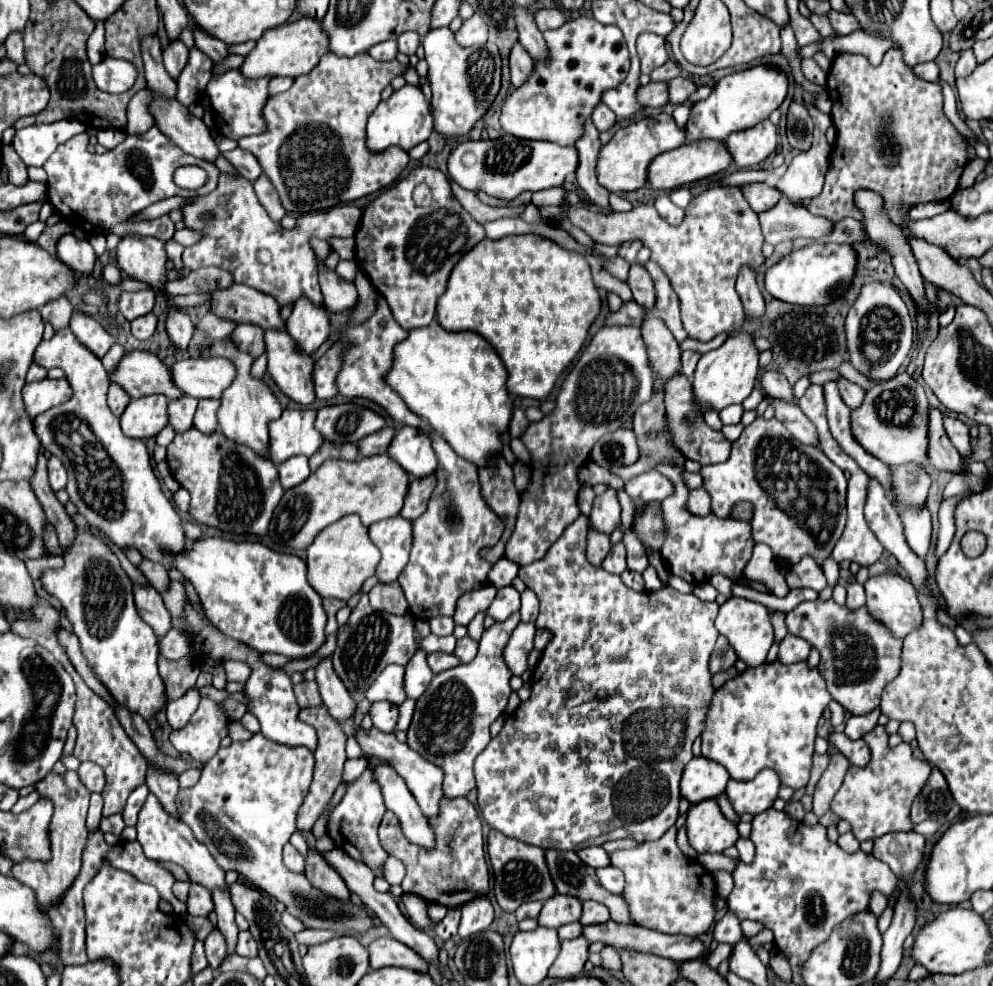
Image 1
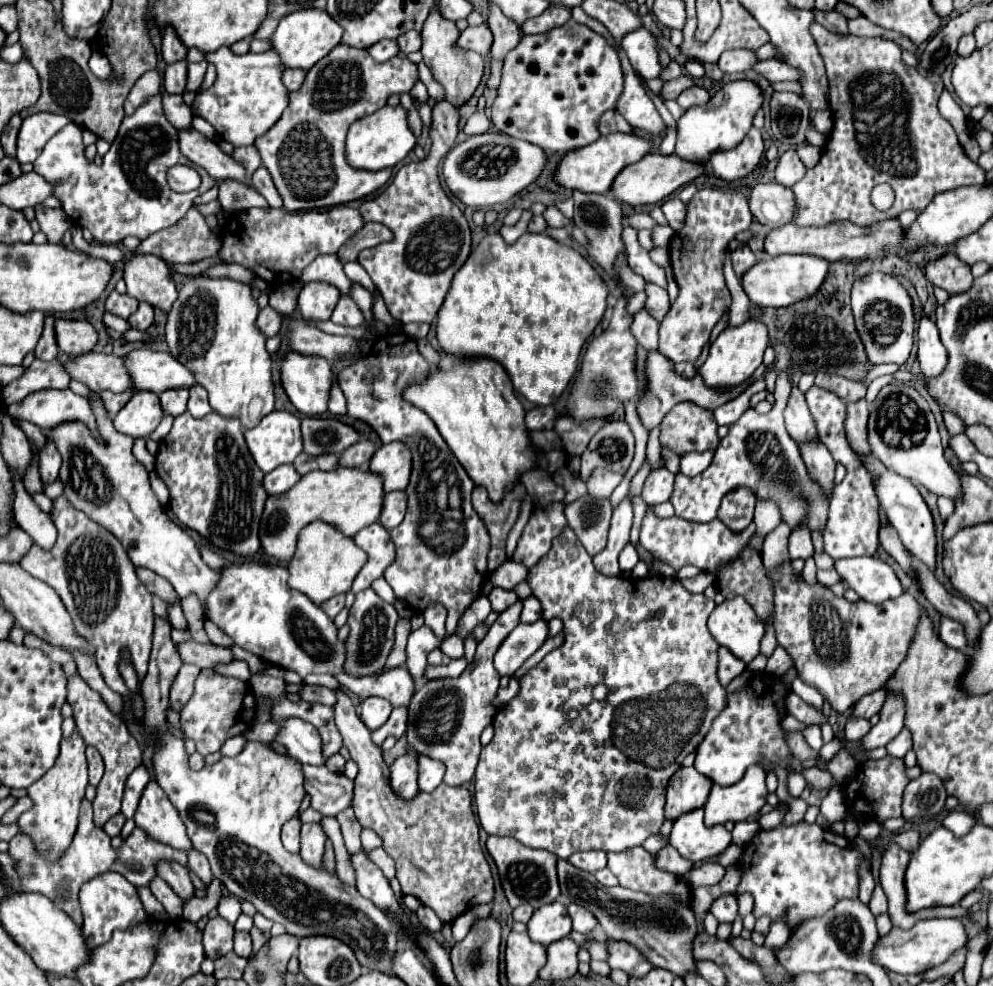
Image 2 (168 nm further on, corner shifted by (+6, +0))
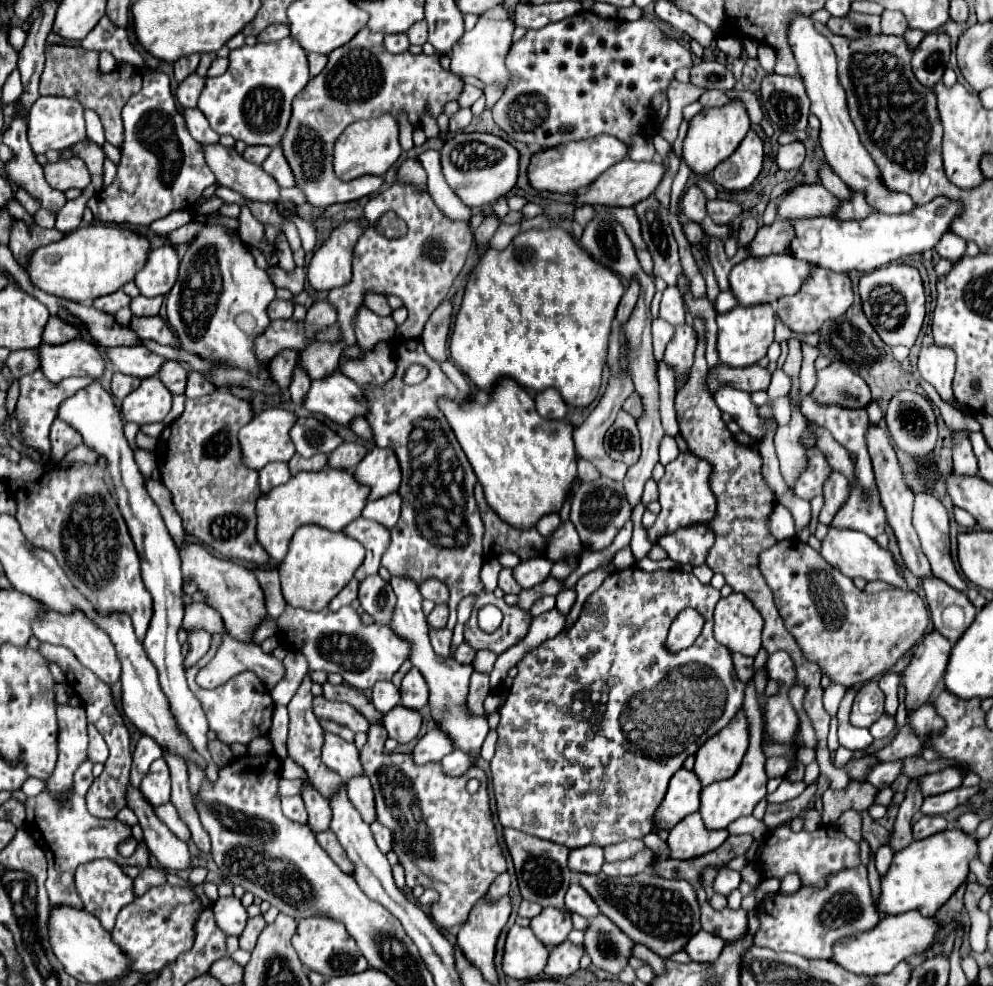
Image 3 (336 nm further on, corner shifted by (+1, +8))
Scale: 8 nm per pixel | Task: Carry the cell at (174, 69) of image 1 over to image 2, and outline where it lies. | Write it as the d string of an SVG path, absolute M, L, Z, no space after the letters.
M178 61L178 65L168 65L164 73L164 89L166 93L184 93L186 91L186 61Z

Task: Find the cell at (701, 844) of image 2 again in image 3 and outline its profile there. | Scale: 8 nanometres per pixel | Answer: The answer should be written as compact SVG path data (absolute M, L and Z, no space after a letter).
M691 813L669 831L667 843L671 847L671 859L693 859L717 849L727 837L727 829L711 833L711 829L703 829L699 813Z

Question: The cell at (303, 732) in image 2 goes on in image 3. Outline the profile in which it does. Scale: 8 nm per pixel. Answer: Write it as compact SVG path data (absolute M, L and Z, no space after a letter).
M325 731L323 737L325 737L325 741L321 745L321 761L329 769L337 771L343 781L347 781L355 775L363 775L359 751L355 749L353 743L345 743L339 735L329 733L329 731Z

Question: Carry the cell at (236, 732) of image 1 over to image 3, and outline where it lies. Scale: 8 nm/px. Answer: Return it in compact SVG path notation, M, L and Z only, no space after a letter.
M311 671L307 673L305 679L303 679L303 683L299 685L295 697L293 697L291 703L287 705L287 709L289 709L287 753L289 753L289 757L291 757L295 763L299 763L299 765L307 771L311 783L313 783L313 785L315 785L325 797L331 799L331 797L333 797L333 789L335 789L335 785L341 785L341 787L343 787L343 779L341 779L335 771L329 771L329 769L321 763L321 757L319 757L319 747L321 747L321 741L323 741L323 731L321 731L319 721L317 721L315 715L313 715L313 709L311 709L311 701L313 701L311 687L313 682L310 675Z

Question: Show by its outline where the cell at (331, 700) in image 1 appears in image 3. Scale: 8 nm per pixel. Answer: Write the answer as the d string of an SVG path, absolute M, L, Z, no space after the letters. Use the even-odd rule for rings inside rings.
M371 723L367 743L359 753L363 771L373 785L377 821L393 833L393 851L405 869L407 889L423 885L439 893L439 903L431 907L433 921L441 929L463 925L489 885L507 871L489 809L487 777L479 767L471 767L463 777L445 775L439 763L417 767L411 755L385 753L385 739L387 731L383 725ZM473 777L481 785L471 795L465 785Z

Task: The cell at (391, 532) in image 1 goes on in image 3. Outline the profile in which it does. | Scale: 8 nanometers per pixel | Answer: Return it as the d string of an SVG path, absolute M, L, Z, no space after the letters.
M359 517L353 523L349 523L347 529L343 529L343 533L357 539L367 549L365 561L355 571L355 579L363 581L365 577L375 575L381 567L381 557L387 551L387 545L391 543L391 531L383 525L379 525L377 521Z

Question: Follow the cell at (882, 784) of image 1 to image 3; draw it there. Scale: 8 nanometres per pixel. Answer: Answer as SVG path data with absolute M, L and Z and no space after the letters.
M877 681L865 683L855 695L855 701L851 707L851 725L869 727L871 723L875 723L883 713L883 701L885 697L877 687Z

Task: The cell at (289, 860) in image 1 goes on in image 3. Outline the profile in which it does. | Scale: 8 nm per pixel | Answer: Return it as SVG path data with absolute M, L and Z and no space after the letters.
M281 797L283 813L287 819L293 819L295 823L307 823L307 811L301 797Z

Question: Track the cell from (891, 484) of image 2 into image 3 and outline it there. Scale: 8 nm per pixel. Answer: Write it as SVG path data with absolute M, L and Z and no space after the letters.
M915 493L913 505L913 527L919 535L923 553L927 555L933 575L951 585L953 589L965 591L967 583L957 575L953 559L949 555L949 517L939 499L931 493Z

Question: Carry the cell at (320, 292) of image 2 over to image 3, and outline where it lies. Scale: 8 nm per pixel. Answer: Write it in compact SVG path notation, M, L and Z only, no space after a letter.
M341 223L329 241L321 245L307 269L307 281L313 291L325 293L351 281L351 255L361 229L355 223Z

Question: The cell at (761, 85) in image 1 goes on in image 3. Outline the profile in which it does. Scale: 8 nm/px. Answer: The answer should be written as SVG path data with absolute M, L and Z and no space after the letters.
M731 99L727 105L715 109L703 109L701 113L697 113L691 121L689 121L689 129L683 141L683 159L685 163L699 175L707 175L709 171L713 171L717 167L719 161L727 159L743 141L743 137L749 131L749 115L747 109L743 105L743 101L739 99Z

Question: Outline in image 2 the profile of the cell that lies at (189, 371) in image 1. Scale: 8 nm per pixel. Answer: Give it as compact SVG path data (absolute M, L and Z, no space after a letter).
M134 349L124 357L124 365L136 391L162 393L166 389L188 389L196 383L194 377L190 377L190 371L182 363L174 361L170 353Z

